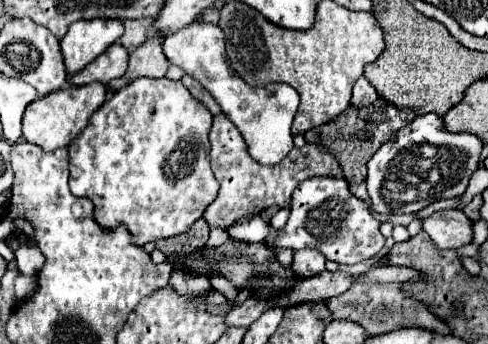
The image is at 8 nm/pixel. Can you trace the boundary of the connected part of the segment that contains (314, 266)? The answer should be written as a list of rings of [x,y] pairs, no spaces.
[[[300,249],[300,251],[294,251],[294,271],[300,273],[298,277],[312,277],[312,275],[318,275],[324,271],[324,263],[326,263],[326,257],[320,255],[320,251],[314,251],[314,249]]]

